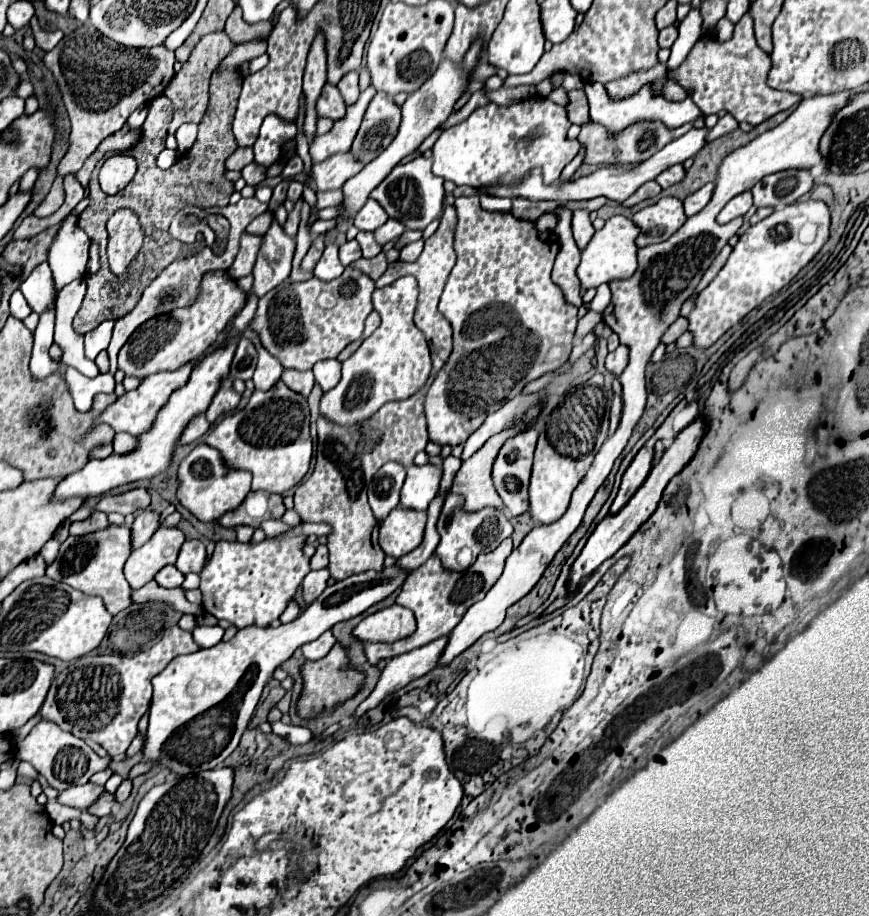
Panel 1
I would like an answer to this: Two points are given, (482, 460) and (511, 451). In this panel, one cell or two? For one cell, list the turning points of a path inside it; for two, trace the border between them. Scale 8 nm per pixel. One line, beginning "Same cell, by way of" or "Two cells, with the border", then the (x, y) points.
Two cells, with the border (506, 512), (506, 506), (494, 487), (491, 472), (497, 452), (502, 448), (505, 440), (509, 436), (519, 433), (519, 430)

